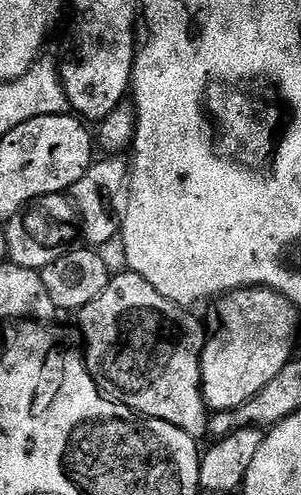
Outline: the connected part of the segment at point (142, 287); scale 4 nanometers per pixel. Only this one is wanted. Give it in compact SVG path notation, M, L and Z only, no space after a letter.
M132 272L114 273L109 279L107 288L91 300L76 315L81 325L83 342L83 357L89 374L97 389L118 402L142 414L145 418L158 418L164 422L175 424L183 432L195 439L201 440L209 433L211 411L205 404L201 391L201 354L205 350L207 330L201 327L201 322L186 307L178 306L176 302L167 300L143 276Z

